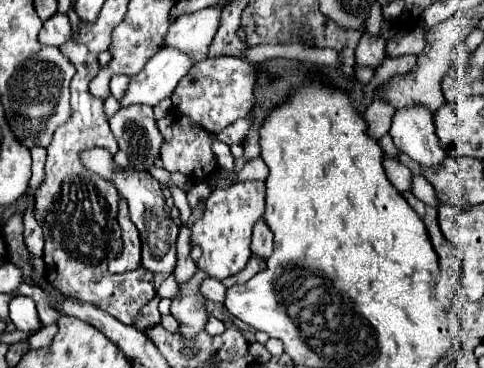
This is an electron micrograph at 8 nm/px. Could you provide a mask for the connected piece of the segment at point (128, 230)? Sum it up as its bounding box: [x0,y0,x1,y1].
[110,199,140,273]

